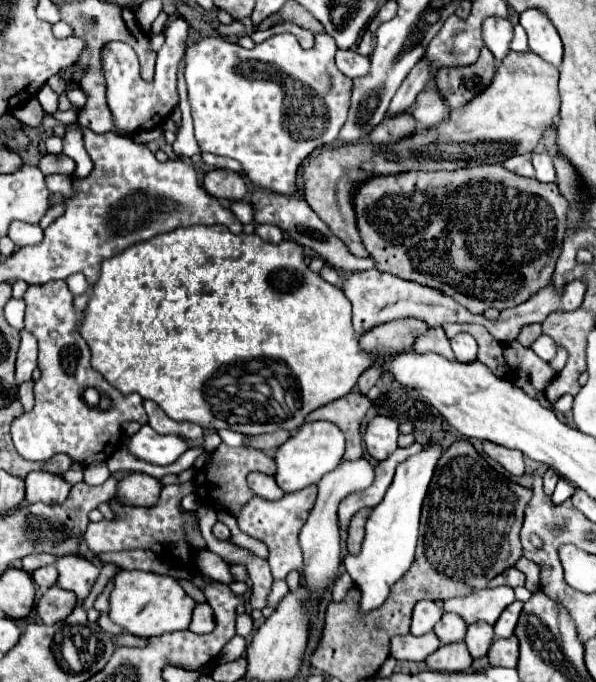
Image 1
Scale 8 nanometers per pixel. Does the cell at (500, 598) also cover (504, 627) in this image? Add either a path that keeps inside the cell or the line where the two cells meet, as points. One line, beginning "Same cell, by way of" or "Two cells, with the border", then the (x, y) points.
Two cells, with the border (493, 625), (500, 617), (500, 614), (516, 600)

